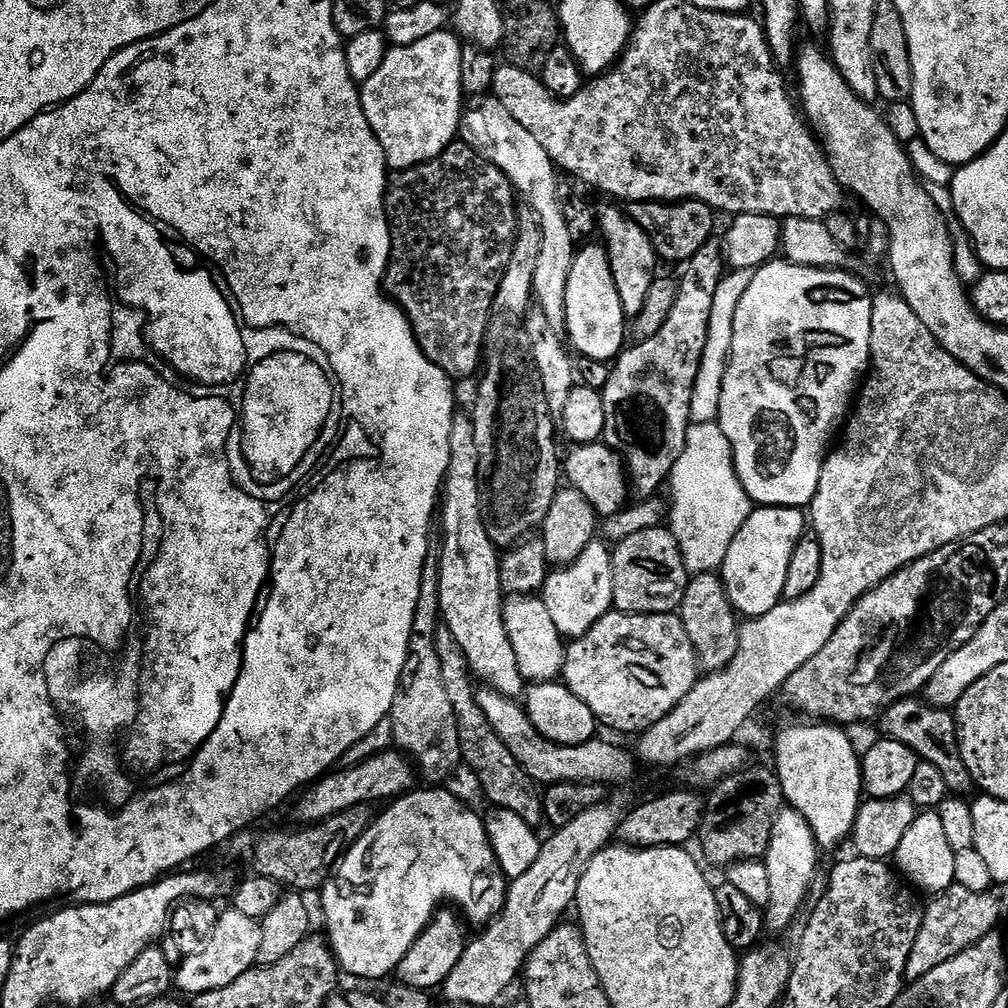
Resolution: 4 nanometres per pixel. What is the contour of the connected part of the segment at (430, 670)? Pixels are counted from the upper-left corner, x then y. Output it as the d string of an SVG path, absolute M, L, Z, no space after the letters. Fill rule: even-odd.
M432 550L424 563L406 666L402 670L400 689L396 691L390 713L393 745L411 759L419 775L423 779L425 776L428 782L444 782L462 764L458 722L454 718L454 706L450 706L450 697L442 686L442 662L438 662L438 650L434 650L434 634L441 623L440 553Z

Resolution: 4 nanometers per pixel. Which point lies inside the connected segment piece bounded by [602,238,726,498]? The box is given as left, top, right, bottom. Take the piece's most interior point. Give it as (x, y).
(647, 396)

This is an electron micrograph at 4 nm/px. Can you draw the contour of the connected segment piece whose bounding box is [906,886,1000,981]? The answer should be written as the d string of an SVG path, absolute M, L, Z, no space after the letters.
M953 886L939 893L932 905L927 905L914 950L910 950L910 958L906 962L906 977L909 981L921 980L930 974L930 970L934 970L934 966L950 962L950 958L962 954L962 950L974 946L997 927L1000 904L992 895L991 891L975 892Z

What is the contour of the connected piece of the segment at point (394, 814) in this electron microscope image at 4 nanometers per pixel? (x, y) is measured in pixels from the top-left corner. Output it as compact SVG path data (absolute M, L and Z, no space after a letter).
M428 786L425 792L419 792L419 790L406 792L402 796L395 797L385 808L388 809L381 816L379 813L375 817L374 823L364 831L362 838L358 838L358 842L354 842L352 849L340 861L338 870L329 876L323 888L319 889L318 892L318 897L320 896L320 908L324 911L324 924L328 927L326 940L332 952L336 955L337 964L340 965L347 975L349 972L350 975L361 976L364 980L380 980L383 976L391 977L402 962L406 950L410 950L412 943L423 934L424 927L431 922L432 917L436 915L441 906L455 906L465 917L468 915L474 923L484 926L502 910L504 896L508 893L505 874L496 860L494 850L491 848L490 838L487 837L486 826L484 825L481 813L471 812L454 793L447 792L444 786Z

